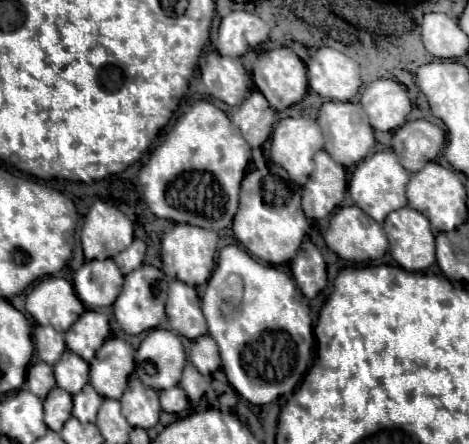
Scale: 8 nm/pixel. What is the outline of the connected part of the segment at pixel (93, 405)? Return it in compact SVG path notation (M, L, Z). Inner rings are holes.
M88 383L80 393L74 395L74 407L72 415L82 423L94 423L98 409L102 405L102 397L94 391L94 387Z

